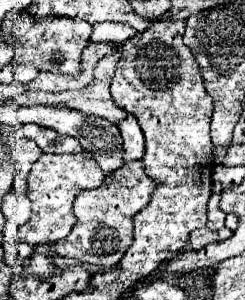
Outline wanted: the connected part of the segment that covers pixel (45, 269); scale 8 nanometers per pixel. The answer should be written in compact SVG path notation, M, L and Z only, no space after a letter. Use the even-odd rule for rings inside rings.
M38 245L34 249L34 255L32 255L32 263L28 265L26 269L26 275L32 275L32 277L38 277L38 279L48 279L54 271L54 263L52 263L52 251L48 245Z

